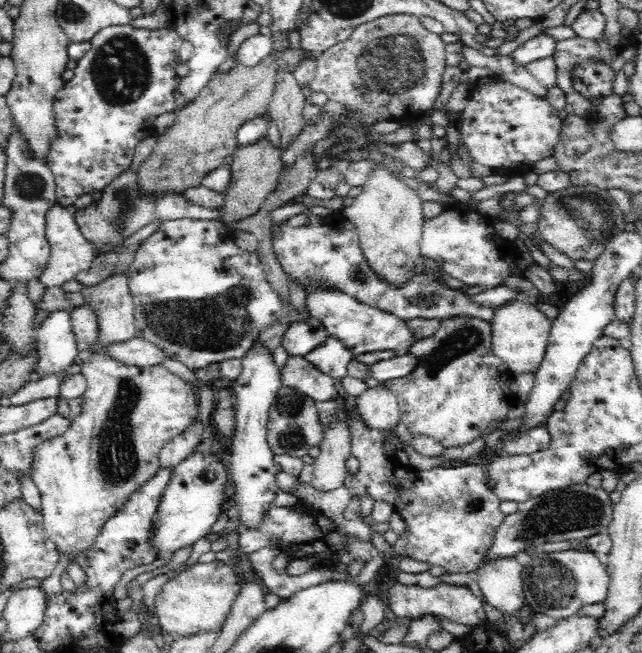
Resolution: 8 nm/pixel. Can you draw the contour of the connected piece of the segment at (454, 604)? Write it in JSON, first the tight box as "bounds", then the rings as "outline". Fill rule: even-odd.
{"bounds":[388,582,487,627],"outline":[[[396,582],[388,592],[388,608],[398,618],[417,619],[426,615],[440,615],[454,623],[478,627],[487,624],[483,603],[472,594],[468,585],[440,583],[434,588],[421,588],[419,585],[406,585]]]}

